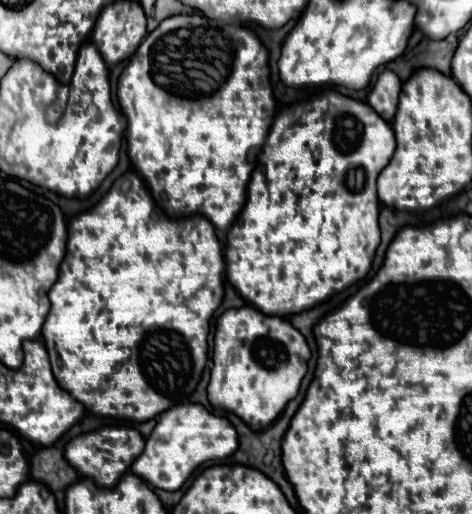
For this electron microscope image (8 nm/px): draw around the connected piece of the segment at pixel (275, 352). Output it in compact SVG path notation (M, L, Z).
M253 306L225 310L217 320L217 330L215 330L213 368L211 368L211 380L207 386L209 402L217 410L229 410L237 414L251 430L255 432L265 430L279 418L287 402L297 396L301 380L307 372L309 358L311 358L311 350L303 334L297 328L293 328L289 320L279 316L265 316Z

